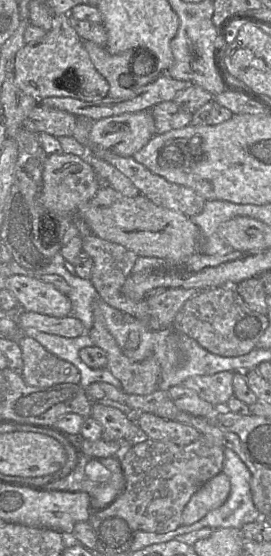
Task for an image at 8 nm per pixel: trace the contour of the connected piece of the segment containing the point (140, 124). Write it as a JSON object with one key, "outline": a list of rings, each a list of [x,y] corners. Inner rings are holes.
{"outline":[[[150,111],[124,113],[93,122],[89,140],[122,157],[132,157],[156,135]]]}

